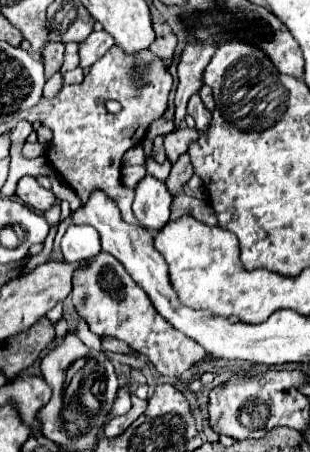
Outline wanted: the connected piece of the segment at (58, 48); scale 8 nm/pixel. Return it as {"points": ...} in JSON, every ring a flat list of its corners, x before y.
{"points":[[48,42,42,50,42,60,44,60,44,72,46,78,54,76,60,66,62,66,62,56,64,56,64,44,60,42]]}

